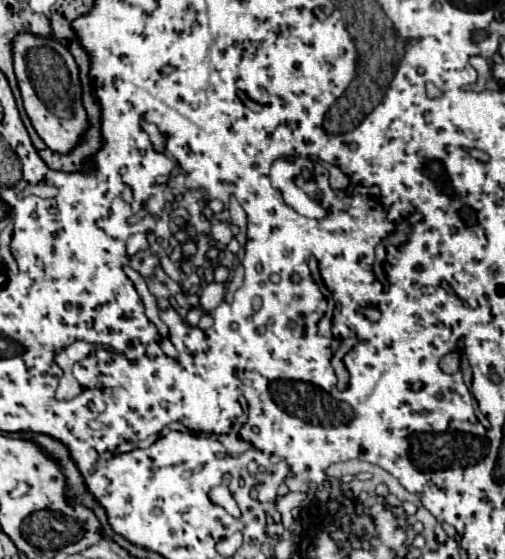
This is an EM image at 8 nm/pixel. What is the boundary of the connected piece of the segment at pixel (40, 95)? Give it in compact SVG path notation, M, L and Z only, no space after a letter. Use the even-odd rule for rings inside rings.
M20 34L14 40L14 72L24 98L26 114L30 116L38 136L50 150L70 154L82 142L82 136L90 126L86 108L82 104L82 84L72 52L64 44L50 38Z

